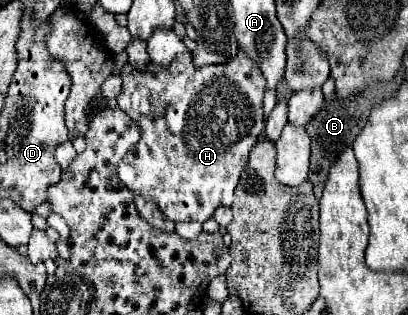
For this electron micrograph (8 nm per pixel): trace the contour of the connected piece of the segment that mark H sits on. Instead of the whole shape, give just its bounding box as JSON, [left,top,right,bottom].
[118,49,266,221]

